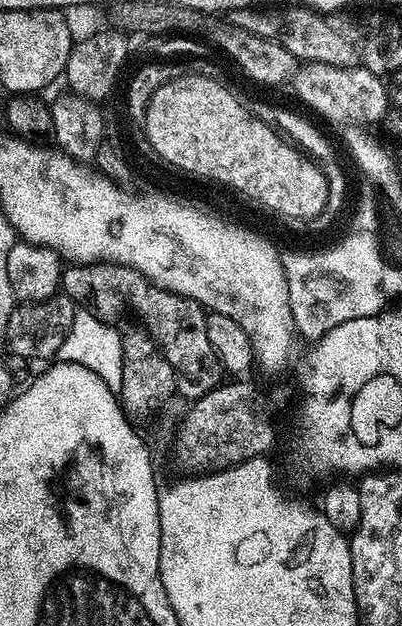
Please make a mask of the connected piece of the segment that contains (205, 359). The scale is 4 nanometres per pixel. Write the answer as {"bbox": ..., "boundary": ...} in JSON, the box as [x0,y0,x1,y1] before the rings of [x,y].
{"bbox":[61,263,225,401],"boundary":[[[80,263],[68,266],[61,275],[61,291],[80,308],[92,311],[104,323],[114,324],[115,318],[128,307],[143,322],[141,324],[142,330],[147,333],[151,342],[163,352],[169,365],[179,374],[177,391],[180,396],[184,395],[187,401],[200,399],[205,393],[212,391],[214,387],[220,386],[225,375],[223,364],[219,362],[213,345],[209,345],[208,312],[197,301],[174,295],[171,291],[163,291],[154,283],[150,283],[144,275],[116,263]]]}

